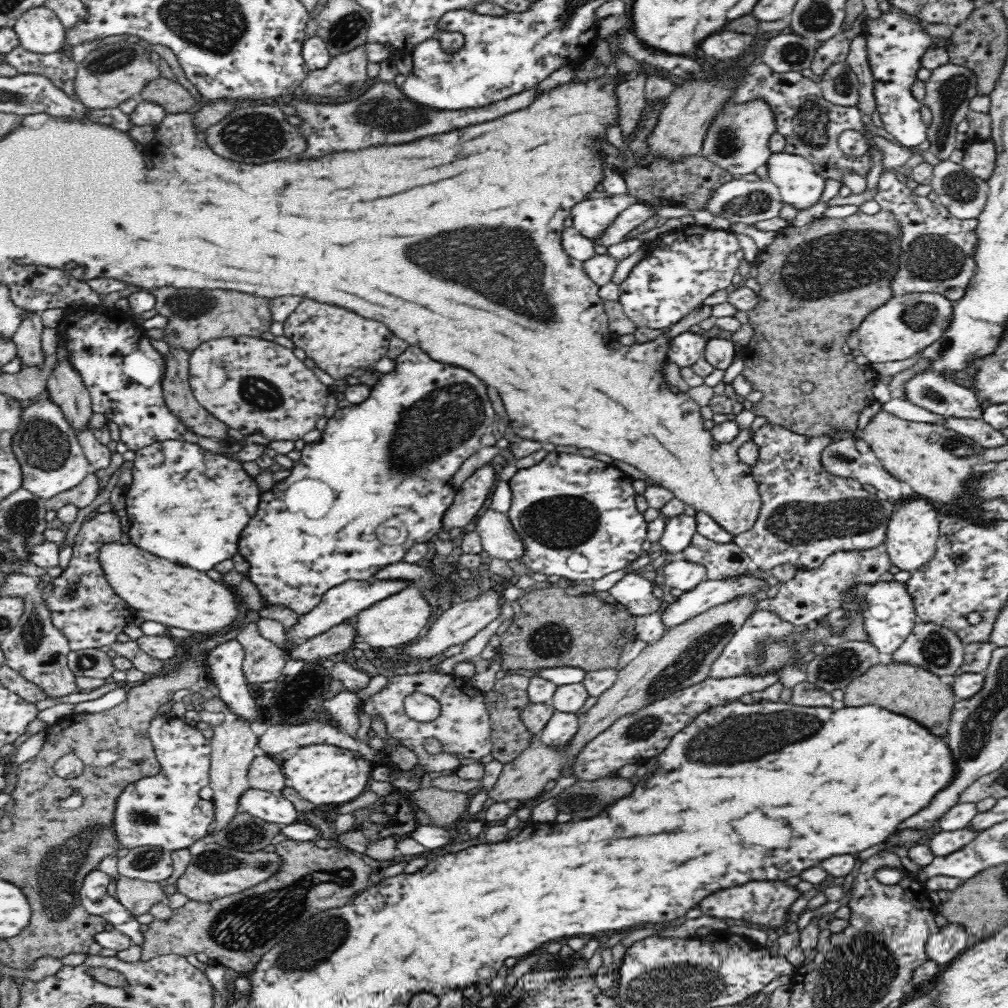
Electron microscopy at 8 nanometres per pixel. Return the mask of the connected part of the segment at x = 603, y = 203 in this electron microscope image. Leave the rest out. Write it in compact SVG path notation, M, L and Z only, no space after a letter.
M630 195L584 200L570 210L573 227L590 240L599 237L608 224L635 200Z

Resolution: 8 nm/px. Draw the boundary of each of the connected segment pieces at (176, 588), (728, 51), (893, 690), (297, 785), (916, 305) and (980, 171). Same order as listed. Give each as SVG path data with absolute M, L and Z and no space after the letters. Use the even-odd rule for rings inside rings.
M106 542L100 546L97 557L115 595L146 621L159 622L166 627L184 628L192 633L222 633L241 616L244 607L238 601L236 592L230 592L232 588L228 588L227 584L210 580L204 572L188 570L170 561L164 562L164 558L140 549L133 543Z
M720 31L719 33L711 34L703 38L699 42L700 49L704 51L704 55L708 55L717 60L724 60L728 58L738 58L742 56L748 48L754 36L751 34L742 34L736 32Z
M888 658L869 666L865 671L843 689L845 706L864 706L872 702L872 704L884 706L886 710L912 716L914 720L928 726L934 734L946 734L950 708L955 705L956 698L953 696L951 685L942 683L941 676L934 675L918 664ZM918 708L922 708L922 712L906 712L906 710L918 710Z
M310 744L299 751L281 766L286 778L285 784L292 787L302 798L315 806L334 804L341 806L352 802L367 790L373 764L346 748L328 744Z
M914 293L892 296L882 306L871 310L857 328L858 350L870 364L874 362L898 362L914 356L916 352L939 341L952 324L956 301L936 293Z
M991 136L985 139L973 139L962 150L961 165L978 178L987 181L996 168L996 143L994 143L994 139Z

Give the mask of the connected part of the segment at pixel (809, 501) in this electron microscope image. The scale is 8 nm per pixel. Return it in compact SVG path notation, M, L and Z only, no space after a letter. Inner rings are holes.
M767 424L753 437L759 448L759 458L751 467L752 477L759 487L761 507L752 529L734 537L732 543L740 547L760 570L770 572L784 564L797 570L812 570L835 552L868 550L885 542L888 519L894 514L896 503L890 499L879 500L875 494L864 491L857 480L832 477L824 472L820 456L830 442L835 442L830 441L830 435L834 434L807 437L779 425Z

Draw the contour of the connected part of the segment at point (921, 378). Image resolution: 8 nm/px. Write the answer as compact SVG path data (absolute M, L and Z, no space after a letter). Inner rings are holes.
M930 369L916 372L904 382L904 397L910 404L942 417L976 420L983 416L974 392Z

